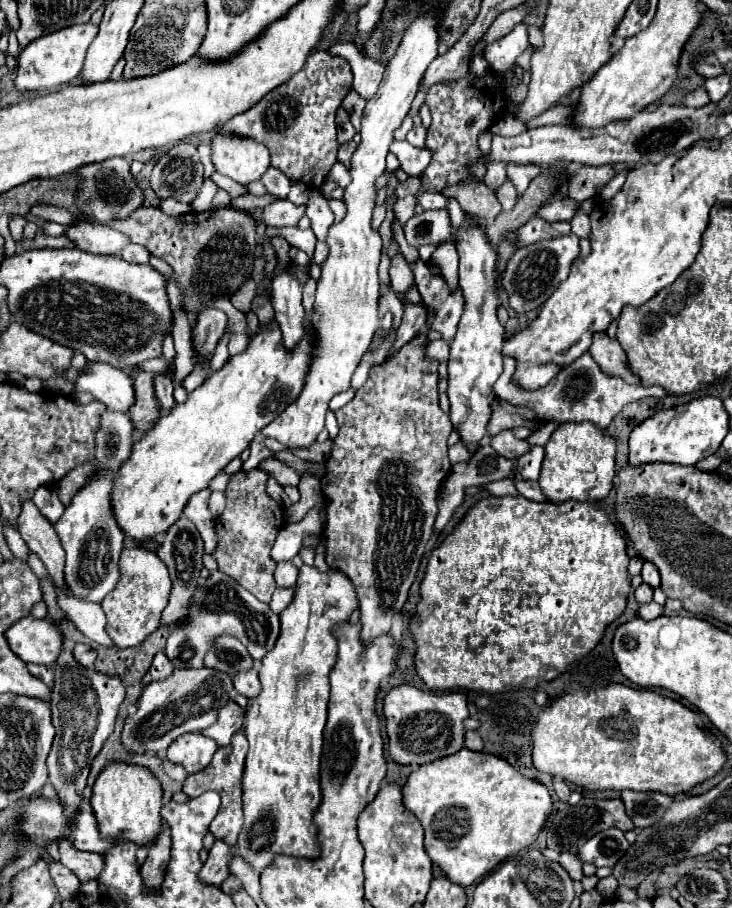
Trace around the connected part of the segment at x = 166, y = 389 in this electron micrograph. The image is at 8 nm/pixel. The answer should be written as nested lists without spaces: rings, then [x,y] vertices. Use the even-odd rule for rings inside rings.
[[[174,369],[162,375],[154,375],[154,391],[156,391],[156,401],[160,405],[162,413],[168,413],[176,401],[174,401]]]

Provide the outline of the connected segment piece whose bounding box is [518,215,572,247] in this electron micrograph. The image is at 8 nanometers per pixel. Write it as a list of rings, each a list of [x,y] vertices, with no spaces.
[[[534,215],[524,227],[520,227],[520,231],[518,231],[518,247],[536,243],[536,241],[544,241],[544,239],[564,237],[564,235],[570,235],[570,233],[572,231],[570,231],[568,221],[548,223],[546,219],[538,219],[538,215]]]

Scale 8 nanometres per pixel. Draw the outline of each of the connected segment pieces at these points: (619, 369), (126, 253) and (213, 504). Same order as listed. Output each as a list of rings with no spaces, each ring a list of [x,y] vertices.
[[[600,331],[600,335],[592,337],[592,347],[588,351],[604,373],[622,377],[628,383],[638,383],[638,379],[628,369],[628,361],[622,345],[618,343],[618,339],[610,339],[606,331]]]
[[[130,245],[122,251],[122,257],[130,263],[148,263],[150,261],[150,251],[146,247],[138,247],[138,245]]]
[[[212,493],[208,507],[210,507],[210,513],[218,517],[224,511],[224,493]]]

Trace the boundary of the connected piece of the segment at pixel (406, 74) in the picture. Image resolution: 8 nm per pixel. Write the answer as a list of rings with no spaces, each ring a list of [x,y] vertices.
[[[424,15],[404,31],[396,55],[386,65],[376,95],[366,103],[360,125],[362,141],[356,147],[350,165],[352,183],[344,189],[342,197],[346,203],[346,215],[342,221],[330,227],[326,237],[330,253],[322,263],[322,277],[318,279],[314,313],[310,317],[310,323],[316,329],[316,349],[306,385],[300,397],[262,431],[262,435],[274,437],[286,449],[304,449],[316,443],[316,437],[324,429],[324,417],[330,399],[336,393],[350,389],[354,369],[358,367],[364,351],[372,343],[372,337],[380,326],[387,325],[387,330],[392,327],[393,317],[390,313],[378,317],[378,263],[382,241],[380,233],[372,227],[372,213],[378,195],[376,179],[386,171],[386,155],[394,143],[394,131],[402,125],[402,119],[406,117],[410,103],[416,97],[418,83],[428,63],[432,63],[438,55],[436,23],[436,15]]]

